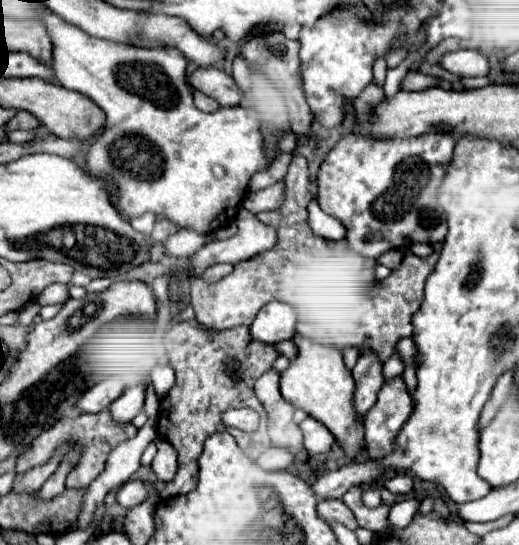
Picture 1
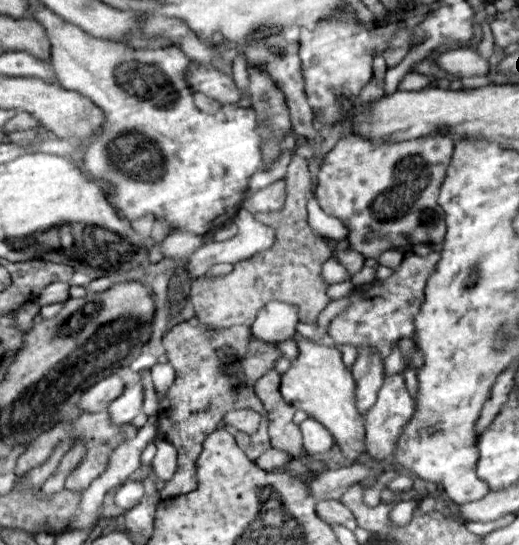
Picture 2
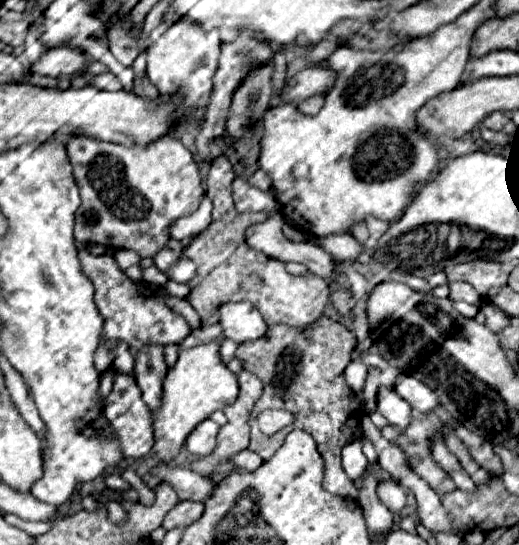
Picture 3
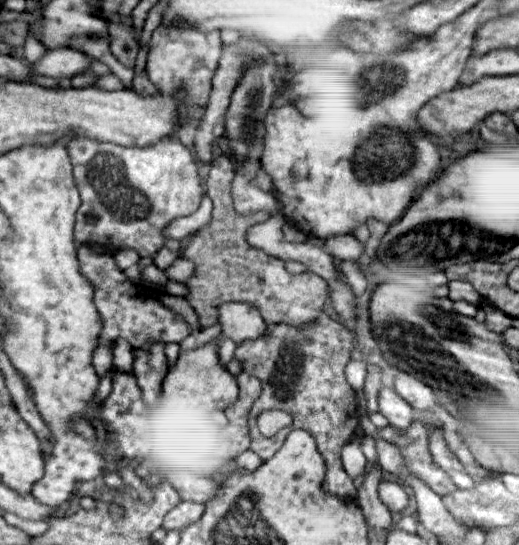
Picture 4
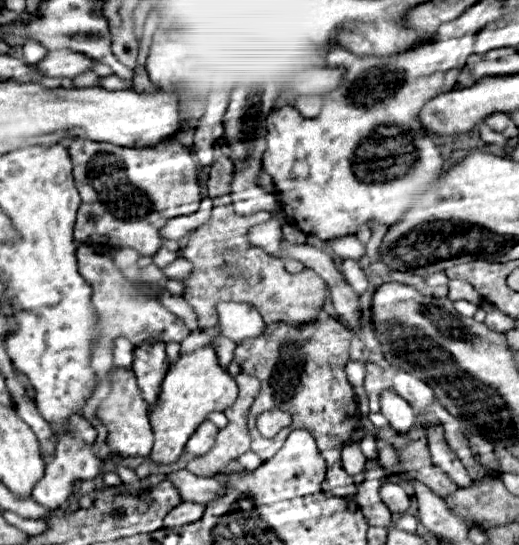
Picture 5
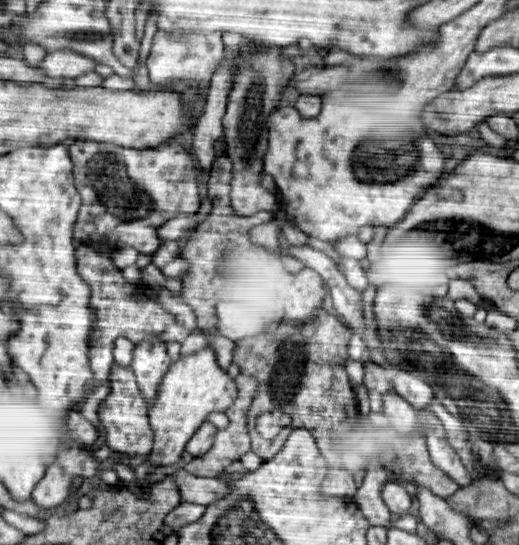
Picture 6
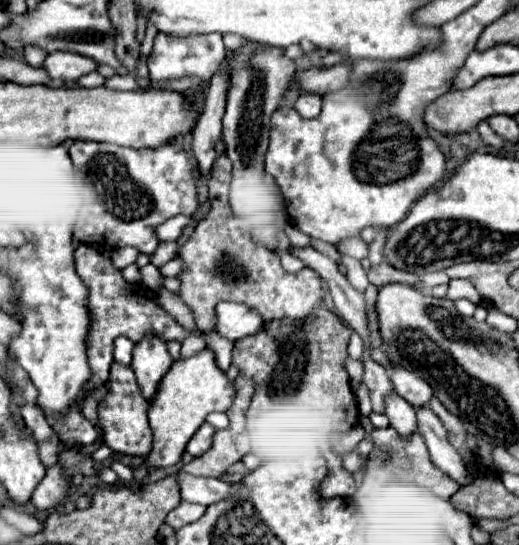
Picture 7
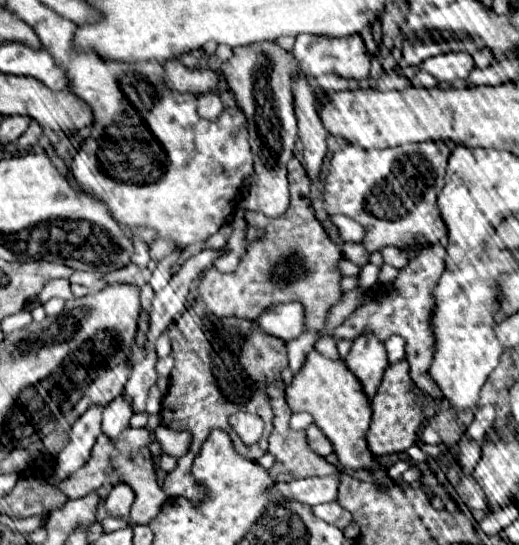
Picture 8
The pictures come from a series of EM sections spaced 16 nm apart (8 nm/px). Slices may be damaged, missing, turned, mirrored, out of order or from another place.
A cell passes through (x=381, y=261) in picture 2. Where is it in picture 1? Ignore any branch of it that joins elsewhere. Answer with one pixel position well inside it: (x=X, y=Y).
(x=390, y=260)

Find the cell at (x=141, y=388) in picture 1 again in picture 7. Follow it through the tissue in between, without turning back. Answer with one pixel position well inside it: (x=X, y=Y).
(x=403, y=417)

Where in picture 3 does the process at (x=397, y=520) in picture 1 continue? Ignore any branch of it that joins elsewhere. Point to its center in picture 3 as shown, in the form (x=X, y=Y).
(x=117, y=513)

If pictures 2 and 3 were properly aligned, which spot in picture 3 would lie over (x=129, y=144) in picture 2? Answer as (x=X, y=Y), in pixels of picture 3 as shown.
(x=389, y=144)

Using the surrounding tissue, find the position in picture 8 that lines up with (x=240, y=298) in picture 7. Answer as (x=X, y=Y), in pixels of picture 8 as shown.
(x=278, y=298)

